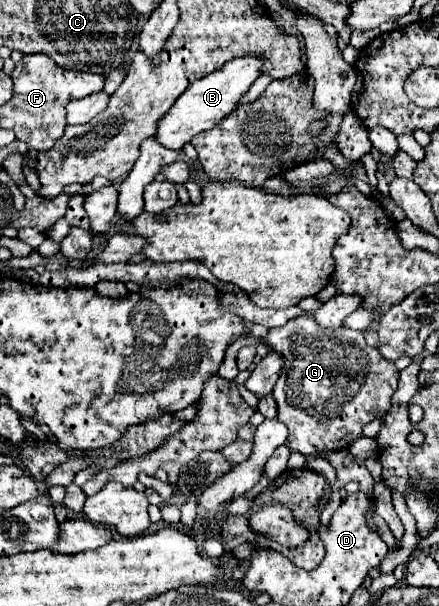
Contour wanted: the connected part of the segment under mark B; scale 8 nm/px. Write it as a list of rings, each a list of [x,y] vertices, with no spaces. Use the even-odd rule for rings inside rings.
[[[256,52],[246,54],[240,58],[232,58],[232,60],[224,62],[222,68],[194,80],[192,86],[188,86],[188,90],[184,90],[180,94],[180,98],[176,100],[172,110],[158,122],[156,138],[162,142],[162,146],[178,150],[184,144],[188,144],[192,140],[192,136],[216,126],[224,116],[228,116],[240,104],[242,96],[250,90],[250,86],[260,76],[264,62],[266,62],[266,58],[262,54],[256,54]]]

